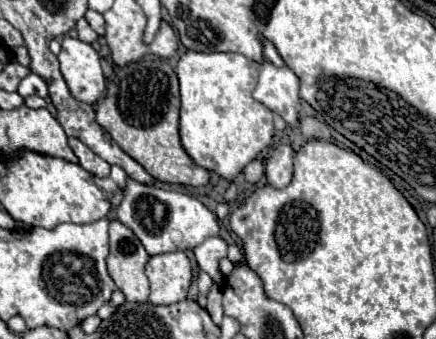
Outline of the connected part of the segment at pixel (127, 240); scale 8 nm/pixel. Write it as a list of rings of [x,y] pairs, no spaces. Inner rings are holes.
[[[120,221],[110,223],[110,257],[108,275],[124,293],[128,303],[146,303],[150,295],[148,277],[144,273],[150,255],[138,237]]]

